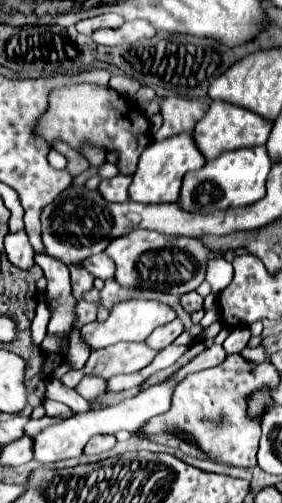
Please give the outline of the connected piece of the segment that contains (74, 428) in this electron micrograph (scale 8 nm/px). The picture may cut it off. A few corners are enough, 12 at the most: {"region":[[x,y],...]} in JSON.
{"region":[[212,344],[138,396],[76,414],[34,436],[34,460],[82,456],[96,434],[136,430],[170,410],[184,376],[226,358]]}

